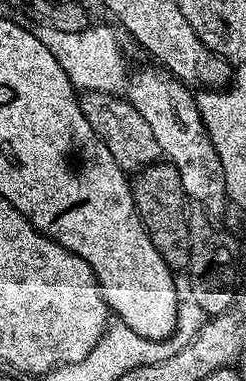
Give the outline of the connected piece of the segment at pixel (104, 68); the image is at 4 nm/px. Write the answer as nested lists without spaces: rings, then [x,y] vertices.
[[[48,24],[42,26],[42,30],[36,31],[37,38],[47,48],[47,52],[59,60],[59,68],[67,72],[74,90],[120,95],[126,89],[131,70],[125,67],[125,54],[117,39],[118,31],[113,26],[114,31],[109,26],[90,25],[84,30],[60,30]]]

